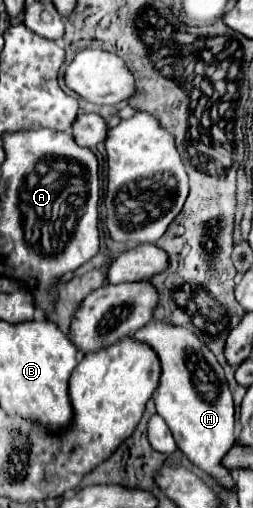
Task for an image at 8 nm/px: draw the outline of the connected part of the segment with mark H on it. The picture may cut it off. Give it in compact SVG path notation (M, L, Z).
M152 322L140 328L134 338L148 342L162 362L156 412L166 420L178 448L196 468L208 472L222 490L234 490L236 480L232 472L226 472L226 468L222 468L226 452L230 452L230 446L236 444L234 404L228 382L224 378L224 370L218 364L216 356L186 328L176 328L160 322Z

